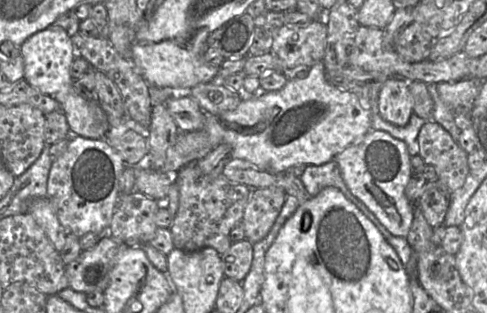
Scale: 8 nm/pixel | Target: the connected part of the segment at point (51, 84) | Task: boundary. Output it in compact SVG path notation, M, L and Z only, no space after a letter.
M51 25L33 34L21 45L20 55L24 61L24 79L33 88L49 95L60 104L60 110L65 114L70 128L70 136L104 139L109 129L107 114L97 101L80 96L73 87L73 79L70 76L74 60L73 41L66 31Z

